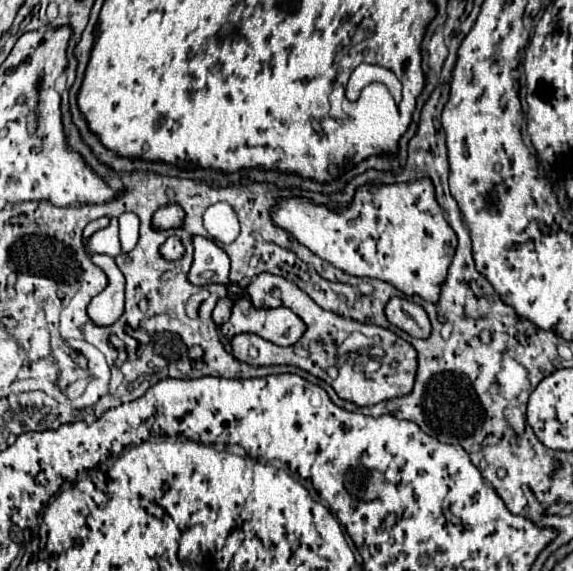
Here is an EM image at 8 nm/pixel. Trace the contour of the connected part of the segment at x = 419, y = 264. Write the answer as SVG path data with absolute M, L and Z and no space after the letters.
M421 178L413 182L401 184L375 184L375 186L359 186L355 190L355 198L345 208L329 208L323 204L315 204L303 196L279 198L271 208L271 220L275 226L293 234L303 246L307 246L319 258L331 262L353 276L379 278L393 284L407 296L421 296L427 302L437 302L441 296L441 284L447 278L447 270L457 250L457 234L449 226L443 216L441 206L435 200L435 188L431 178Z

